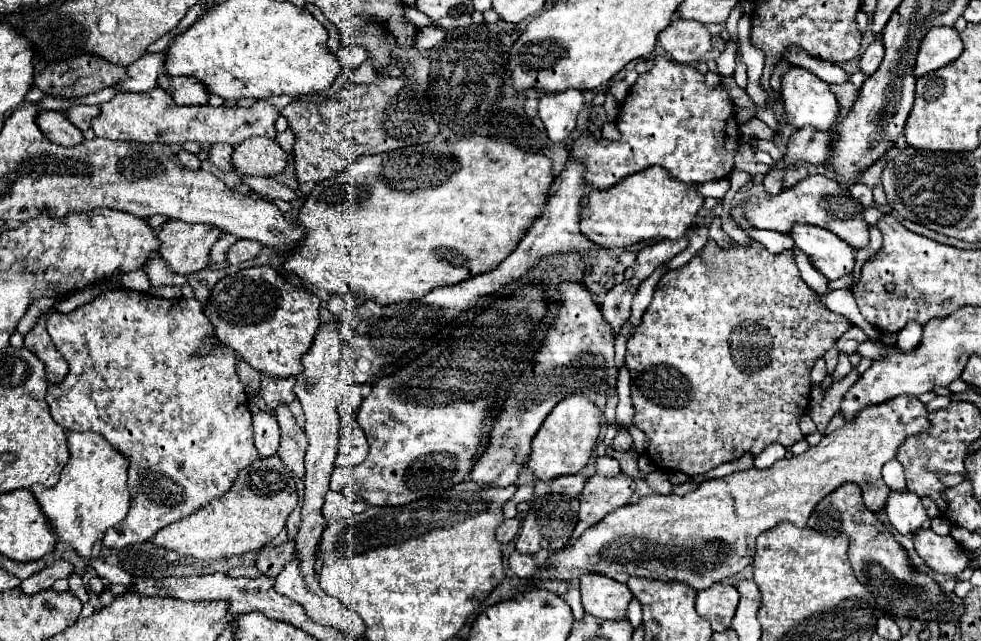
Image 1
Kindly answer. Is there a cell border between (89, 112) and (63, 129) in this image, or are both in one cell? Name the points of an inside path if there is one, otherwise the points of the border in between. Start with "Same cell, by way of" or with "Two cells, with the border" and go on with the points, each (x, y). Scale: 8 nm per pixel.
Two cells, with the border (65, 112), (68, 121), (70, 121), (72, 125), (75, 125), (80, 131), (83, 132)

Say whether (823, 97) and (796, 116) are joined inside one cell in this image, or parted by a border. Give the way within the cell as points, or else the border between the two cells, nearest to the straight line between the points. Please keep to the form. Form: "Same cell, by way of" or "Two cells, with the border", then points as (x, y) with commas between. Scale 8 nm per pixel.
Same cell, by way of (805, 108)

